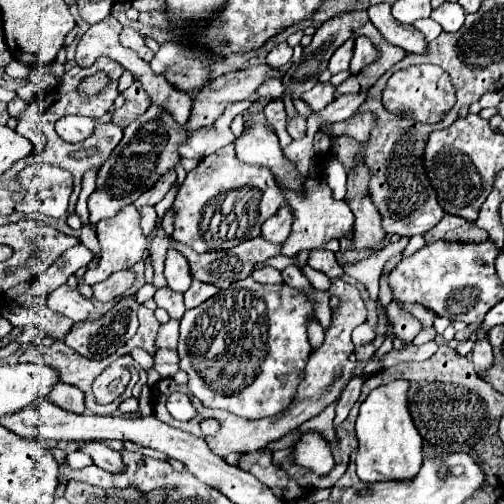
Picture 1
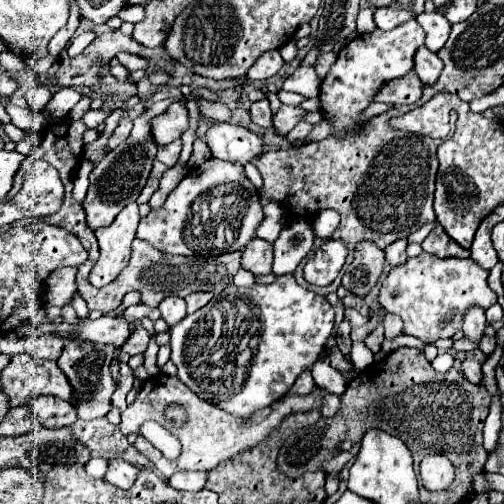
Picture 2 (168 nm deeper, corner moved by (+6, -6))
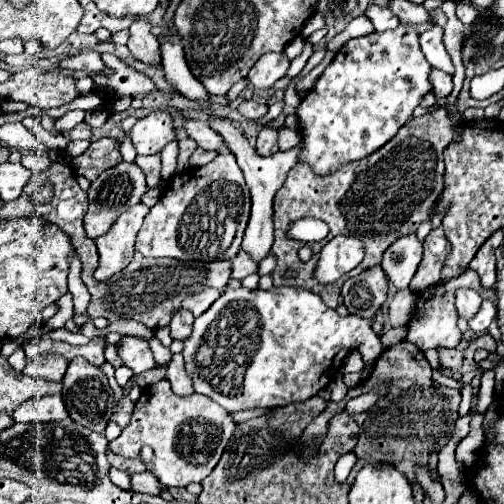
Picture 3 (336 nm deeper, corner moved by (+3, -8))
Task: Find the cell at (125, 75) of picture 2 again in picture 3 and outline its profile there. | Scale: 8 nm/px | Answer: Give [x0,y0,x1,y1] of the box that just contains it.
[57,50,109,74]

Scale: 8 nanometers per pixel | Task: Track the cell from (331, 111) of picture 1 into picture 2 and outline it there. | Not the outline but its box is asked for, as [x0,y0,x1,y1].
[286,120,312,140]

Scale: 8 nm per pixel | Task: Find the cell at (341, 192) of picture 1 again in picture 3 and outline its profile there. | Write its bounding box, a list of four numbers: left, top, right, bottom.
[183,286,383,412]

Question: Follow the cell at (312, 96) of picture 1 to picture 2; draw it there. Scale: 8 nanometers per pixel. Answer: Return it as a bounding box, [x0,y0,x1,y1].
[274,106,308,136]

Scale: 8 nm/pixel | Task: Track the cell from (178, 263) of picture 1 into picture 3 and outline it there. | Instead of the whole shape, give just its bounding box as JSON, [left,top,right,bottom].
[169,310,195,342]

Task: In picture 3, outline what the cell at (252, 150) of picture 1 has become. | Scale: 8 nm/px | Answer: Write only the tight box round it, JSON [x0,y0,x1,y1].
[183,118,223,150]

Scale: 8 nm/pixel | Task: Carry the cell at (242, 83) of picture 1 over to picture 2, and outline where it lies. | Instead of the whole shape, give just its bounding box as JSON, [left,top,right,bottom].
[152,102,190,146]

